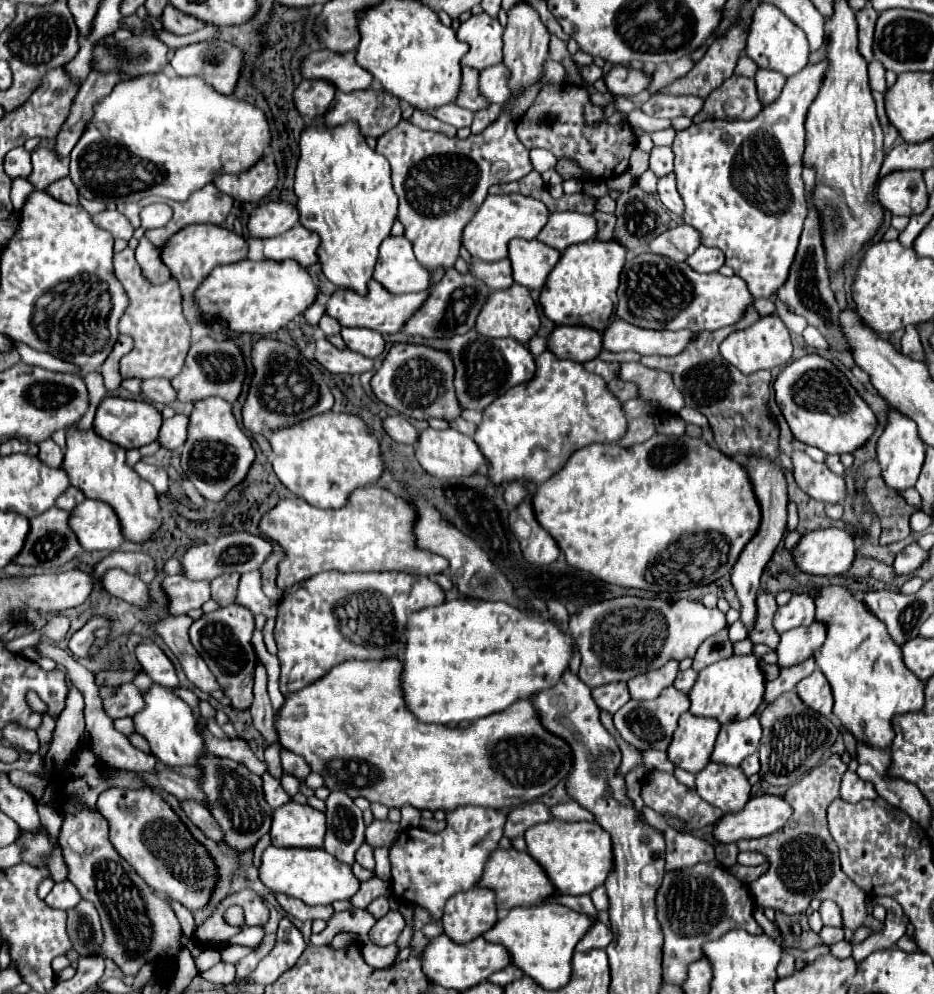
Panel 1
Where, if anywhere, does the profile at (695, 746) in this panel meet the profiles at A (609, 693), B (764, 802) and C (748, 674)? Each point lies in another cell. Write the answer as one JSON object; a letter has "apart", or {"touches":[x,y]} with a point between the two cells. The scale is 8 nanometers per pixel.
{"A":"apart","B":"apart","C":{"touches":[705,717]}}

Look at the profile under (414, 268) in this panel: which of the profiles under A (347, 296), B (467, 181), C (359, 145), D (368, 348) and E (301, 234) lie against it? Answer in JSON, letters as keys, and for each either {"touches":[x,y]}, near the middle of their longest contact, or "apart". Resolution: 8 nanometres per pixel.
{"A":{"touches":[391,292]},"B":{"touches":[415,256]},"C":{"touches":[378,256]},"D":"apart","E":"apart"}

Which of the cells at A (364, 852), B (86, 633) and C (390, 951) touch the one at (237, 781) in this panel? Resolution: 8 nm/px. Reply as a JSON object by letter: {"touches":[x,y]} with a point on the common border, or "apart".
{"A":"apart","B":"apart","C":"apart"}

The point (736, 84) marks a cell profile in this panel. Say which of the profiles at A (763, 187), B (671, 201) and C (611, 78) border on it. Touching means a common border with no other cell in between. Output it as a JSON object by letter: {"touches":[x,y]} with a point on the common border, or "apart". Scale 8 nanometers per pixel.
{"A":{"touches":[729,120]},"B":"apart","C":"apart"}

